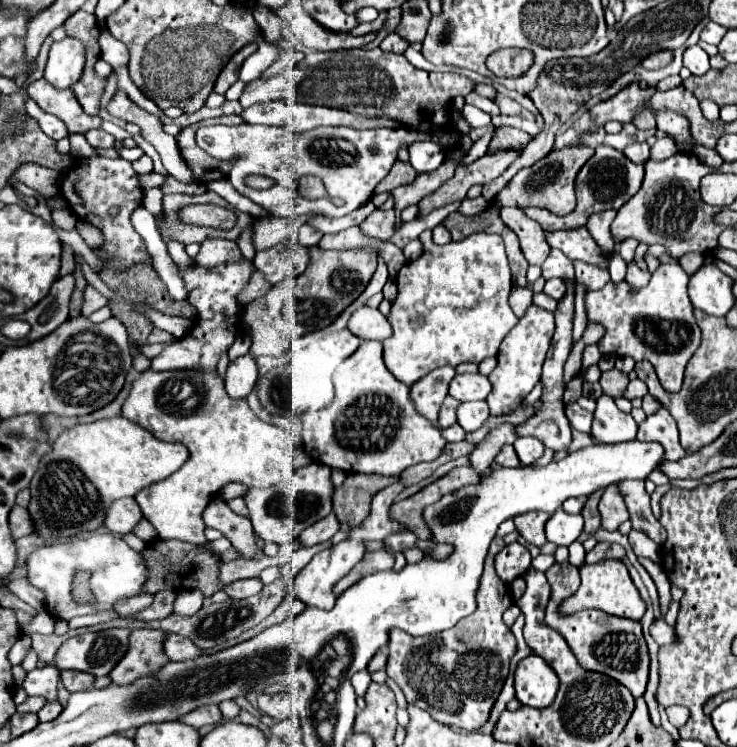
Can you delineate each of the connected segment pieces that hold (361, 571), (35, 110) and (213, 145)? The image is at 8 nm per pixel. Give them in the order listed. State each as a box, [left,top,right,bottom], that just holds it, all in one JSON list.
[[334,551,394,595],[26,99,68,141],[198,125,462,219]]

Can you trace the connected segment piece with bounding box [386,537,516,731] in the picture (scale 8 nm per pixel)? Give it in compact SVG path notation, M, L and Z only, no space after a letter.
M497 537L490 544L486 561L484 561L484 575L480 579L480 587L478 587L478 595L476 595L476 599L478 599L476 613L462 619L448 631L432 633L426 637L412 637L400 629L394 629L390 633L390 643L388 643L390 655L388 655L388 665L386 665L388 677L396 681L396 685L402 689L402 693L406 695L406 701L410 705L416 705L416 707L428 711L430 717L436 719L438 723L456 725L466 731L474 731L474 729L482 727L488 721L490 709L508 675L510 659L516 651L516 639L514 639L512 631L504 625L502 613L514 603L514 599L510 597L510 587L494 571L494 555L499 553L505 545L503 539Z

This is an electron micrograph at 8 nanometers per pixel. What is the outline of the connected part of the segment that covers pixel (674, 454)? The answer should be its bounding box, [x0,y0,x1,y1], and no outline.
[638,407,686,461]

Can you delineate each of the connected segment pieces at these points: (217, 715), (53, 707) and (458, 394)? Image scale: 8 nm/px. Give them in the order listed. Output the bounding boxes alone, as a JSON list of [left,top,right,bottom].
[[180,705,222,729],[38,701,62,721],[450,373,492,401]]

